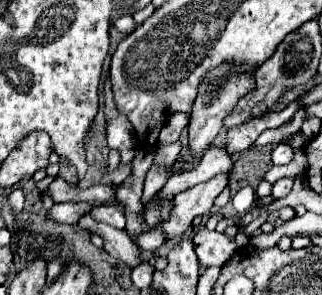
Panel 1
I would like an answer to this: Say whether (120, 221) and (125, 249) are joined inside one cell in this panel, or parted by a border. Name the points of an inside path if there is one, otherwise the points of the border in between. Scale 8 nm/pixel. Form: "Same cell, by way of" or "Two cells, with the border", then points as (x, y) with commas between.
Two cells, with the border (89, 213), (95, 219), (97, 219), (97, 221), (102, 221), (103, 223), (113, 226), (114, 228), (125, 230)

